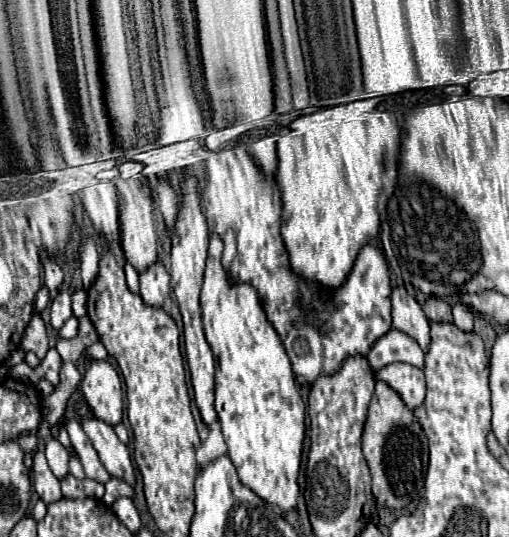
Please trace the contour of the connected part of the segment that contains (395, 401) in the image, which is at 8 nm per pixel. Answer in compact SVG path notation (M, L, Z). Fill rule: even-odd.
M377 381L369 415L363 431L363 455L373 477L373 495L381 507L403 509L415 497L423 493L425 473L429 465L427 437L413 411L401 401L399 393L393 391L385 381Z

